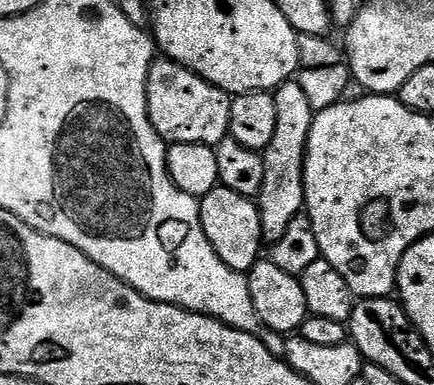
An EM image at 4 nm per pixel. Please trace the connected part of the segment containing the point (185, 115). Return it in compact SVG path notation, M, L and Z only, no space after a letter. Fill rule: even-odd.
M156 57L151 63L147 78L147 108L153 129L168 144L196 143L216 147L222 139L228 138L231 126L232 96L194 75L180 63L166 57Z

